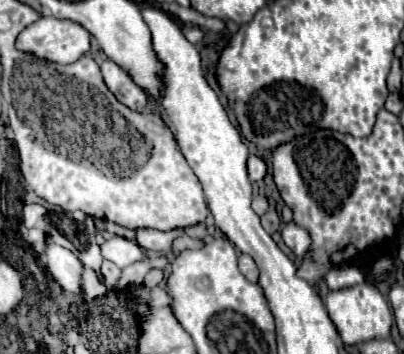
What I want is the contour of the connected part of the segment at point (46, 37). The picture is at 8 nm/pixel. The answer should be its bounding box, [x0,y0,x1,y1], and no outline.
[17,17,91,63]

